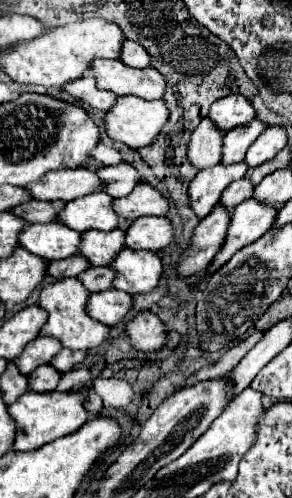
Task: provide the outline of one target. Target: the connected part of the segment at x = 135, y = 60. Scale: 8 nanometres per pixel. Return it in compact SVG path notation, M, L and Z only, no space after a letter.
M126 40L122 48L122 62L132 68L150 68L152 56L148 56L146 48L142 44L136 44L134 40Z

